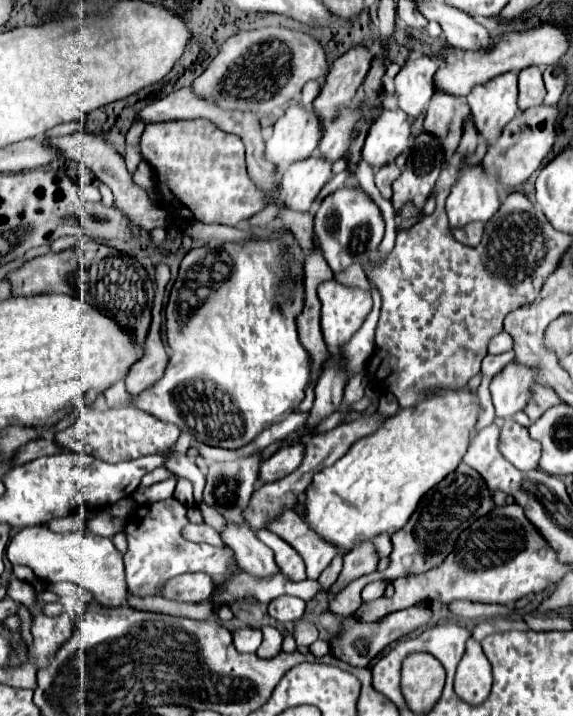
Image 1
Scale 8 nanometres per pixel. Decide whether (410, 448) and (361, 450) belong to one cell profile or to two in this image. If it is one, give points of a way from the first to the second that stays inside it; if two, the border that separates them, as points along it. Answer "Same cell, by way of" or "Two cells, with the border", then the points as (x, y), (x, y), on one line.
Same cell, by way of (376, 456), (370, 447)

